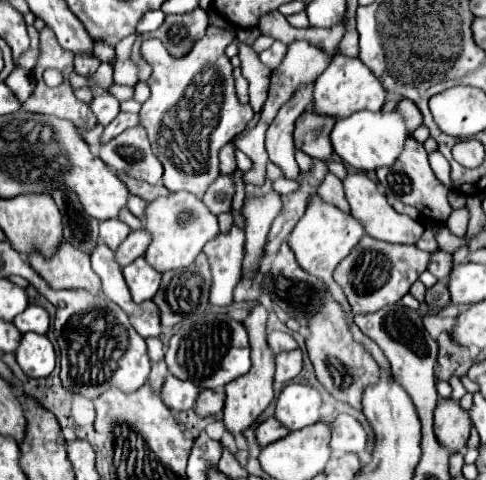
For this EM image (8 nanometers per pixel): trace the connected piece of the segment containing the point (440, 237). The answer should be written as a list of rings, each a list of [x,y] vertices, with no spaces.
[[[441,228],[441,232],[437,234],[437,242],[439,242],[439,248],[447,250],[447,252],[457,252],[459,248],[463,248],[467,244],[465,238],[451,234],[447,228]]]

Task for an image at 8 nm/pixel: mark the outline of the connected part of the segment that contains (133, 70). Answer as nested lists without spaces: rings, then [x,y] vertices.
[[[125,36],[125,40],[121,40],[115,46],[117,52],[117,62],[115,62],[115,84],[125,84],[125,86],[135,86],[139,82],[137,78],[137,66],[129,60],[129,50],[135,42],[135,36]]]

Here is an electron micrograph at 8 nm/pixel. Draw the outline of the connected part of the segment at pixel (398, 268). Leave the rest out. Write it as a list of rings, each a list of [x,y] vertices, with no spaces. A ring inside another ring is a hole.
[[[363,236],[357,248],[335,268],[335,282],[343,288],[355,314],[375,312],[387,304],[397,304],[429,264],[429,252],[409,244],[389,244]]]

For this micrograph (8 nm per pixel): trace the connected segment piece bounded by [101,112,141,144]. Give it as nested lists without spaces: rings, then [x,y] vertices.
[[[121,112],[111,124],[105,126],[105,132],[103,132],[103,136],[101,136],[101,144],[105,144],[105,142],[109,142],[111,138],[119,136],[123,130],[127,130],[127,128],[135,128],[135,126],[139,126],[139,124],[141,124],[139,114]]]

